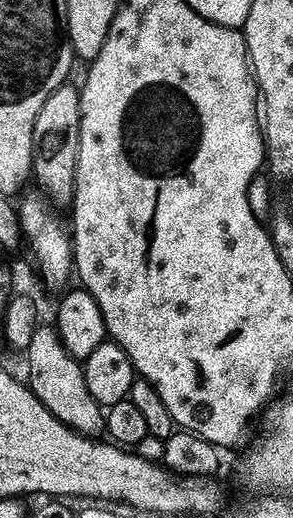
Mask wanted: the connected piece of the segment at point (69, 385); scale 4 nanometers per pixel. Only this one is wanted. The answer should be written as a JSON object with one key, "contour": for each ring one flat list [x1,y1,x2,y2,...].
{"contour":[[38,326,29,346,27,358,29,358,28,387,35,393,35,397,39,397,39,401,43,401,43,405,47,405,47,409,51,409,54,417,63,421,63,425,82,433,93,433,96,427,106,426,107,419,101,404,95,401,95,397,91,397,87,389,84,366,74,355,67,353,63,341,52,326]]}

